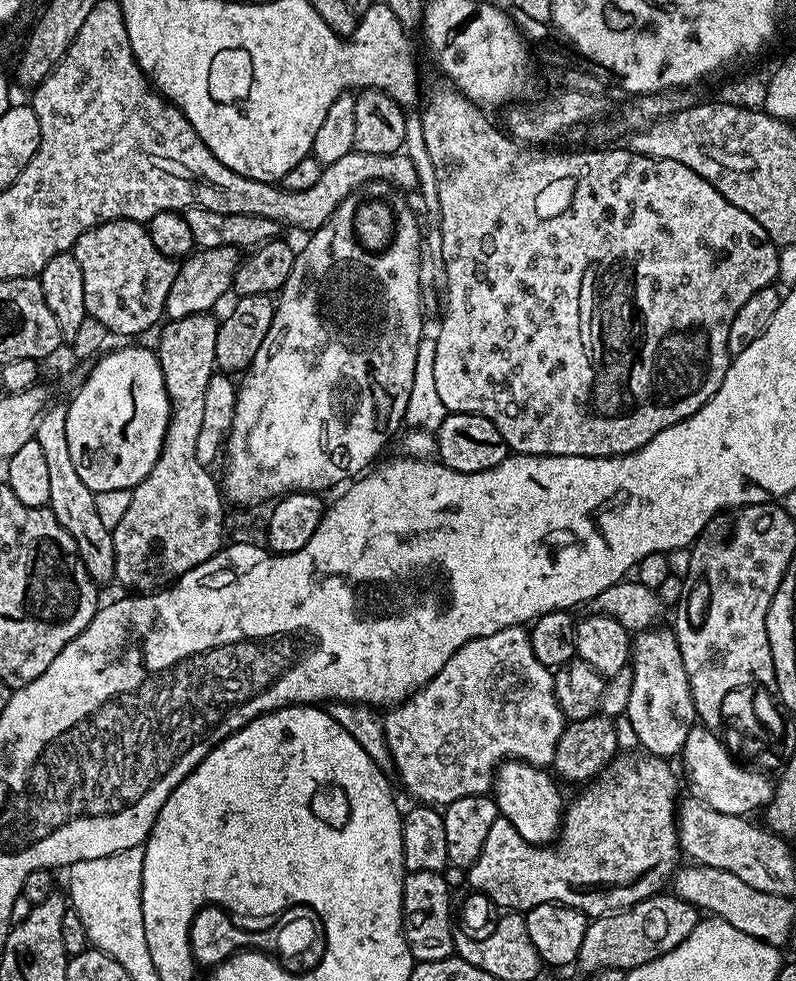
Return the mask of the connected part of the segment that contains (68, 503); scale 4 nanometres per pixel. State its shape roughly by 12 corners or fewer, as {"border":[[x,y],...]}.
{"border":[[67,407],[44,409],[36,441],[47,507],[97,585],[115,574],[113,529],[98,519],[66,442]]}

